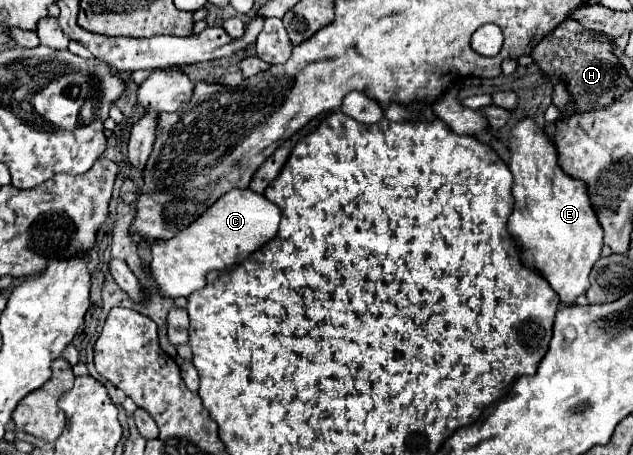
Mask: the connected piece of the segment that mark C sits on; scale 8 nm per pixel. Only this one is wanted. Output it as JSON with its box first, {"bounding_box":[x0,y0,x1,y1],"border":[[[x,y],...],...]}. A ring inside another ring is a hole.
{"bounding_box":[152,188,280,296],"border":[[[234,188],[220,196],[198,220],[170,240],[158,240],[152,246],[152,274],[164,296],[188,296],[204,288],[206,274],[212,270],[226,270],[244,262],[252,252],[272,240],[278,232],[280,208],[264,194],[250,188]]]}

